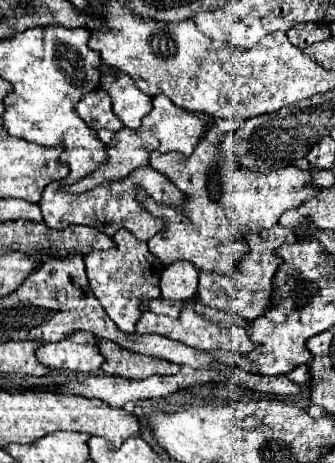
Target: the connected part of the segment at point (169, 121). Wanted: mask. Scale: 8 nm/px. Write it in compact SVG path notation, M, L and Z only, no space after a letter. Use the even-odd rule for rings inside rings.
M155 96L153 98L153 110L143 118L141 128L137 128L137 130L121 128L119 132L115 132L113 140L109 144L105 144L105 152L107 152L105 164L101 164L93 174L77 180L75 184L61 186L61 190L67 192L67 194L81 194L81 192L93 190L95 186L99 186L105 180L121 180L131 170L147 166L147 158L149 158L151 150L159 150L159 152L171 152L171 150L175 150L175 152L181 152L185 156L189 156L195 150L199 138L203 136L205 124L209 124L211 120L213 118L209 114L199 112L199 116L197 116L195 112L191 114L191 112L175 106L167 96Z

